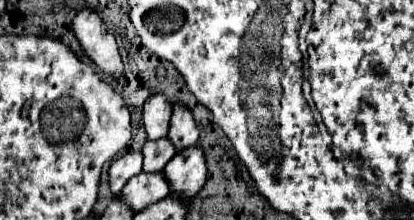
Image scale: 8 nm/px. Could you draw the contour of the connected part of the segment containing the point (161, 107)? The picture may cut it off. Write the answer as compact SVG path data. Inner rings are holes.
M153 93L143 107L143 123L147 129L147 139L161 139L169 131L169 119L171 119L171 101L161 95Z

